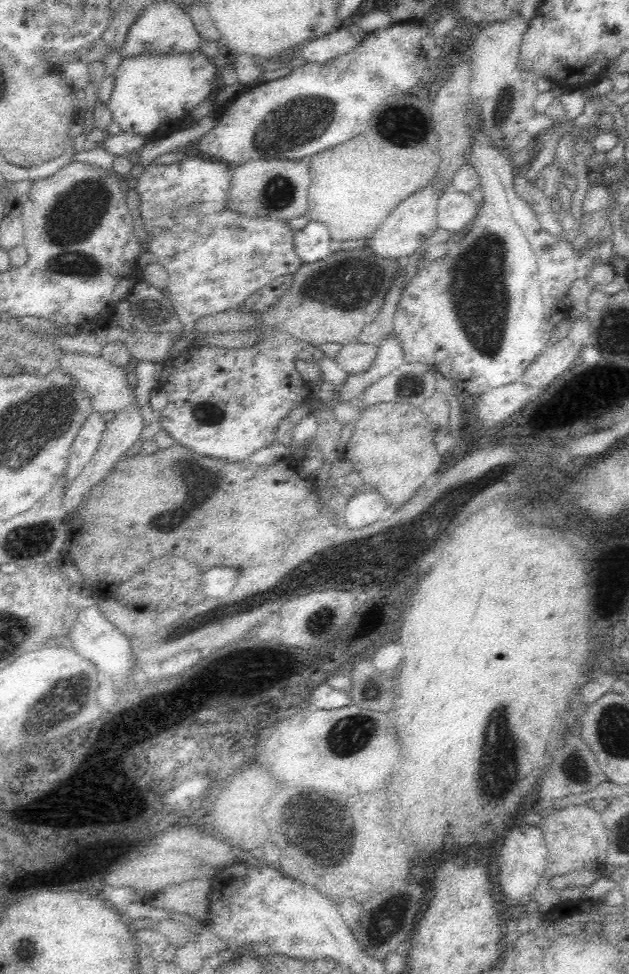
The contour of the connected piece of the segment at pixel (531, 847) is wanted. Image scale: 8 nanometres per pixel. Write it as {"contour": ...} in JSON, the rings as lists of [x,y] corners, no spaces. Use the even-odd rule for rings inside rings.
{"contour":[[[518,826],[512,828],[506,836],[502,850],[500,850],[500,884],[501,892],[510,900],[517,900],[532,895],[546,870],[548,853],[541,828],[536,826]]]}

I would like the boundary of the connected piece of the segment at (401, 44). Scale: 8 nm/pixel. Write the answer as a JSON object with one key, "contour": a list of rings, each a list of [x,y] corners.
{"contour":[[[430,15],[426,21],[412,20],[392,23],[384,28],[368,32],[350,51],[325,63],[308,63],[294,68],[288,76],[270,81],[260,81],[235,96],[235,99],[220,109],[221,117],[214,128],[196,139],[194,148],[204,152],[204,157],[226,162],[232,167],[246,164],[248,160],[302,160],[328,150],[336,144],[342,144],[368,128],[368,120],[373,112],[387,100],[395,96],[404,96],[422,90],[426,77],[433,67],[429,64],[420,40],[426,34],[426,28],[435,24]]]}

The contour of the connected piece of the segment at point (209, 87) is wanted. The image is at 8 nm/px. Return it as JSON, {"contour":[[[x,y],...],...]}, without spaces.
{"contour":[[[199,48],[184,54],[138,54],[138,56],[128,56],[122,60],[113,73],[115,83],[109,99],[109,110],[113,120],[120,126],[121,132],[152,136],[148,140],[155,136],[169,135],[184,128],[190,112],[200,102],[212,96],[218,84],[216,81],[218,68]]]}

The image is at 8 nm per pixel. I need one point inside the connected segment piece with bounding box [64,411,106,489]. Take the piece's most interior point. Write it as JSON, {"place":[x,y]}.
{"place":[88,439]}

